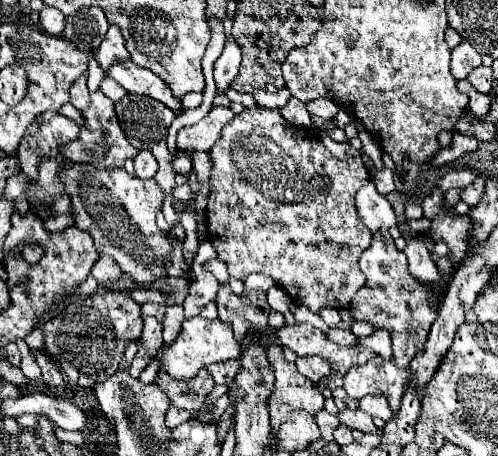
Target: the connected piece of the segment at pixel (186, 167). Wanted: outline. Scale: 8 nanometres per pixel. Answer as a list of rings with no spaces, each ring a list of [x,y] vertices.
[[[176,152],[172,158],[172,168],[176,174],[190,174],[192,172],[192,160],[184,152]]]

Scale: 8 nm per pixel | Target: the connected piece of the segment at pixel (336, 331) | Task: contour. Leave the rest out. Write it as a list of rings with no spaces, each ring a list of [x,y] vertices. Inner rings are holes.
[[[330,328],[328,334],[326,334],[328,340],[336,342],[338,346],[354,346],[356,344],[356,336],[348,330],[348,328]]]

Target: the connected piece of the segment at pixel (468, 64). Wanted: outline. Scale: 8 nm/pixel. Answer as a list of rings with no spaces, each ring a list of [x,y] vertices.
[[[460,42],[454,50],[452,50],[452,62],[450,62],[450,72],[456,80],[466,80],[470,70],[478,68],[482,64],[482,56],[474,50],[474,46],[470,46],[470,42]]]

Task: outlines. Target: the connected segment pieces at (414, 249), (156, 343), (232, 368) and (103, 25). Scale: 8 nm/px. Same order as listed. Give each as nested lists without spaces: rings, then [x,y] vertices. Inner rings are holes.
[[[408,238],[404,254],[408,256],[410,262],[410,274],[414,278],[418,278],[420,282],[428,282],[434,284],[436,288],[442,284],[440,282],[440,272],[430,256],[430,250],[426,248],[426,244],[420,238]]]
[[[148,316],[144,320],[144,330],[142,330],[142,338],[140,338],[140,346],[138,346],[138,352],[136,352],[136,358],[130,366],[130,374],[134,378],[140,376],[140,372],[150,364],[152,358],[158,356],[158,350],[162,348],[162,324]]]
[[[230,360],[230,362],[222,362],[222,364],[210,364],[208,372],[212,374],[216,384],[232,384],[234,376],[240,372],[240,362]]]
[[[98,6],[80,8],[74,14],[66,16],[62,38],[74,42],[74,46],[80,46],[80,50],[94,50],[100,46],[102,38],[106,36],[108,26],[110,24],[102,8]]]

